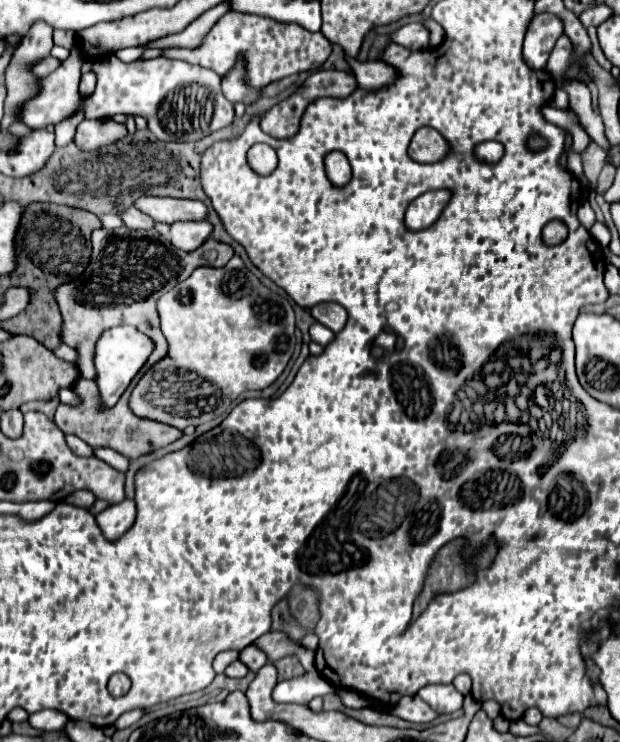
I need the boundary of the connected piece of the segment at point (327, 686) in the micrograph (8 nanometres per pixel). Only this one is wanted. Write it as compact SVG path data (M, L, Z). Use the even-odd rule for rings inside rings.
M308 670L304 676L278 682L273 690L279 703L308 704L318 694L332 692L334 686L320 676L318 670Z

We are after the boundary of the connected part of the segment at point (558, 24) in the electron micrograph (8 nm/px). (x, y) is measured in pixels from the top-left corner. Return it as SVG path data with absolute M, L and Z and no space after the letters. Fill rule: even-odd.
M550 12L534 16L524 38L524 60L530 68L540 70L546 66L550 50L554 48L558 36L564 32L564 22Z

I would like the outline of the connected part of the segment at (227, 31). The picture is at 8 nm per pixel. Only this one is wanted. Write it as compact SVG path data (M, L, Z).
M228 12L214 24L210 34L204 38L204 42L196 50L166 48L164 56L180 58L184 62L210 68L216 74L224 76L232 68L238 52L242 52L248 60L248 66L246 66L248 82L258 88L258 86L278 82L290 74L318 70L330 56L332 42L322 32L308 32L306 28L302 28L298 24L276 22L272 18L264 18L264 16L256 16L256 14Z

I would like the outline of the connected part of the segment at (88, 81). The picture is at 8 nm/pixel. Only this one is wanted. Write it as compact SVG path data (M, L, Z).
M90 70L86 74L82 74L82 82L80 82L80 92L84 92L86 96L94 92L94 86L96 86L96 74Z

